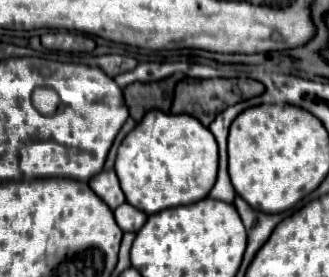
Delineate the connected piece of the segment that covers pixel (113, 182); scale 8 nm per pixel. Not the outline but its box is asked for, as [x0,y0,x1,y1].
[88,171,126,209]

